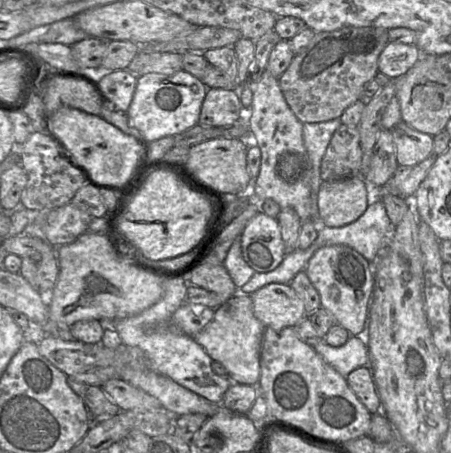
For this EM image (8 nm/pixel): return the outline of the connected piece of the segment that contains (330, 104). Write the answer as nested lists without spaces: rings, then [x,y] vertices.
[[[347,26],[335,31],[316,32],[308,46],[295,55],[278,79],[283,96],[301,123],[319,123],[339,118],[346,108],[362,99],[364,85],[378,73],[378,59],[389,43],[388,29]]]

